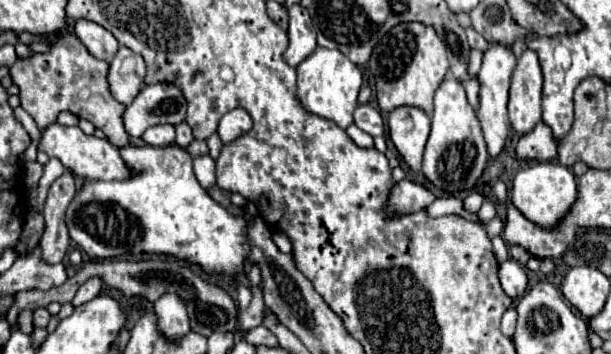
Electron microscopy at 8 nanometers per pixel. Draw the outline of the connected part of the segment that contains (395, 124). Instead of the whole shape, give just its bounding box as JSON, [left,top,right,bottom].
[387,107,431,171]

